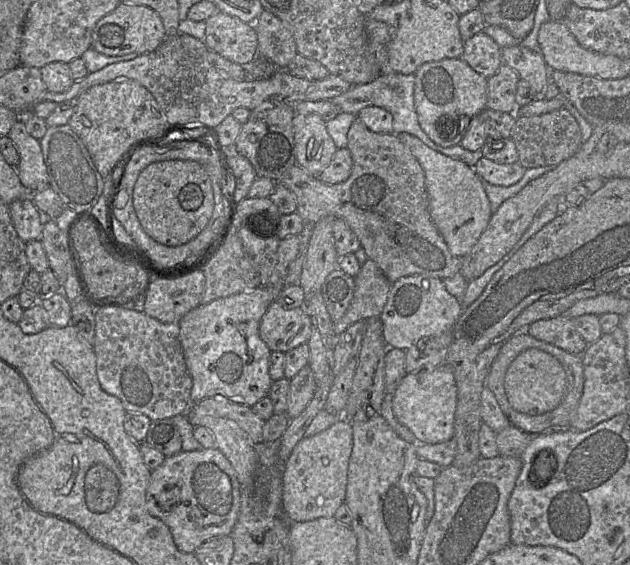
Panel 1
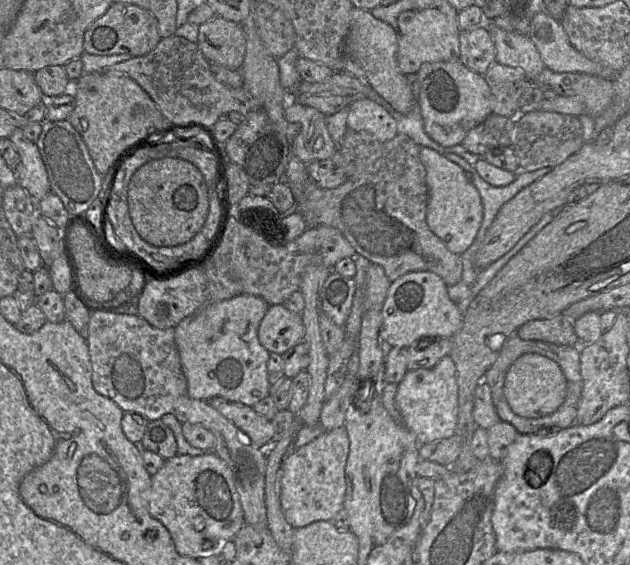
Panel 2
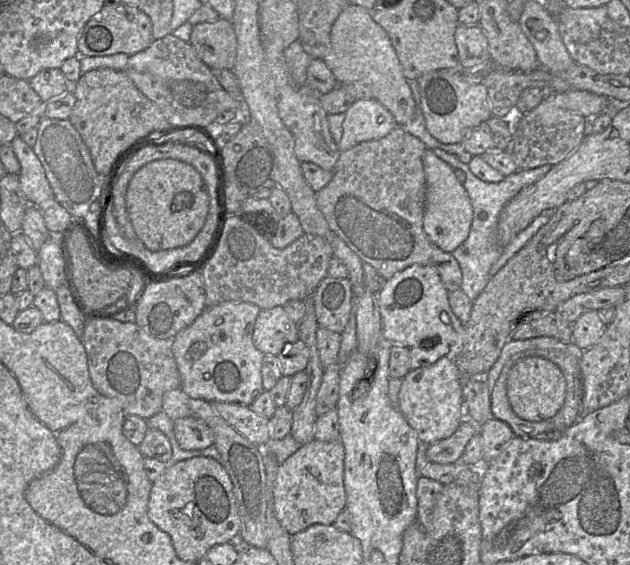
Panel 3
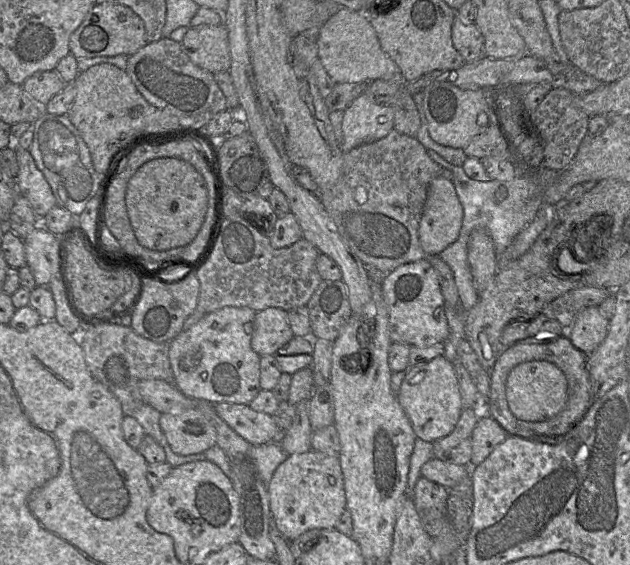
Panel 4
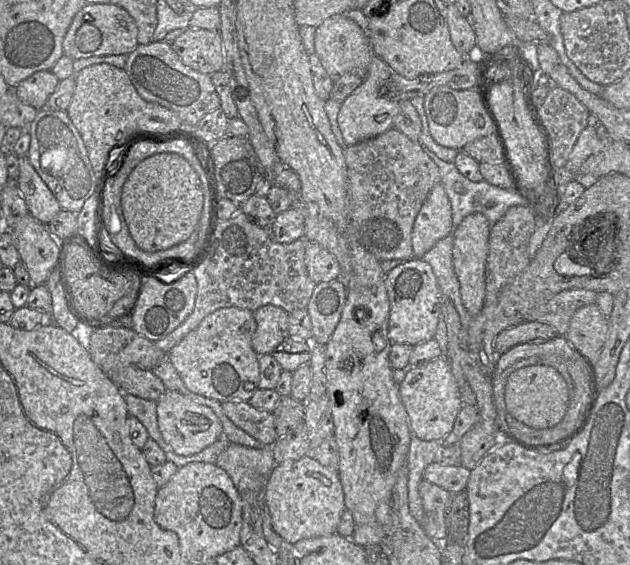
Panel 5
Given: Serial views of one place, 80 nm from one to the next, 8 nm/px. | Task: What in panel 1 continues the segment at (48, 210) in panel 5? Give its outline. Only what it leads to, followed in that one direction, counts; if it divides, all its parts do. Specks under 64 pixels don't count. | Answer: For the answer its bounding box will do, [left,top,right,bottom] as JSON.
[8,118,49,193]

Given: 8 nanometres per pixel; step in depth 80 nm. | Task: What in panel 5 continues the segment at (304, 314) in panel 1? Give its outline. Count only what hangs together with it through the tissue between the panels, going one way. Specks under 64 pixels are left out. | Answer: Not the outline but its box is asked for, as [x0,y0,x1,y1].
[251,305,288,357]

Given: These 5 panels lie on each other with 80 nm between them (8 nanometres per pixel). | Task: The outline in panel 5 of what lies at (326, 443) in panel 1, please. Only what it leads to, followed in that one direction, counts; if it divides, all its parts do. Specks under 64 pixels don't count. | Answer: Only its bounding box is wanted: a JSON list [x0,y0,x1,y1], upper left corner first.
[263,455,345,545]

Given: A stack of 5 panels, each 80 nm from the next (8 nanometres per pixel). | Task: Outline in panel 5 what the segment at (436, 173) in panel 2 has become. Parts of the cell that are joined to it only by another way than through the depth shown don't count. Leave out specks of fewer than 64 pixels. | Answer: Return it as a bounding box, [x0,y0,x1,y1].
[413,183,452,258]

